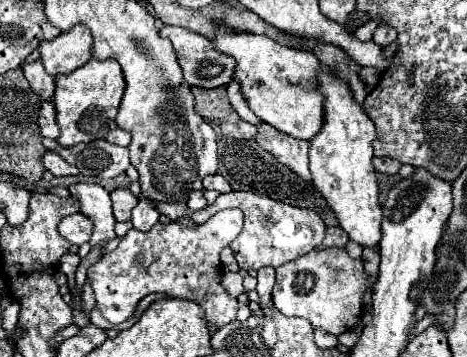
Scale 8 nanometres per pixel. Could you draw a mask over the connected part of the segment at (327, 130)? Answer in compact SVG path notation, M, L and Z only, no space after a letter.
M326 68L318 74L320 92L326 96L322 130L310 140L312 182L334 210L338 224L352 242L362 248L376 248L382 238L382 206L378 198L376 170L372 166L372 140L376 130L368 114L354 102L350 88Z

